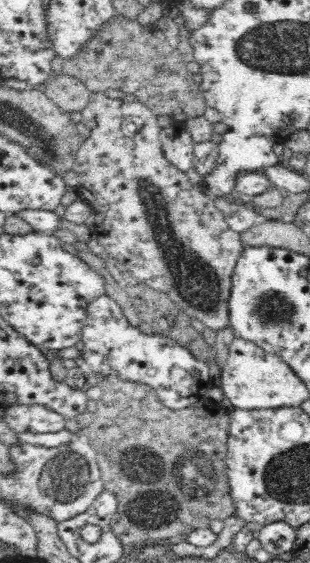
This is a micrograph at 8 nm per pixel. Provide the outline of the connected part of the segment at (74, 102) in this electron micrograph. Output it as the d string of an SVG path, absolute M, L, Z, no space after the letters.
M56 74L40 86L44 94L61 110L82 112L90 102L92 92L76 77Z

